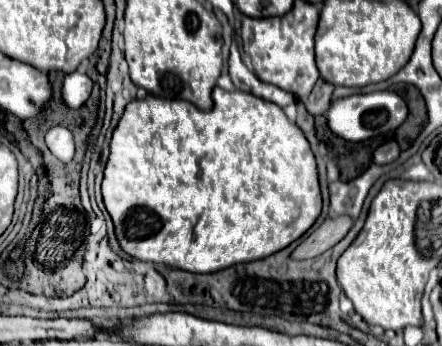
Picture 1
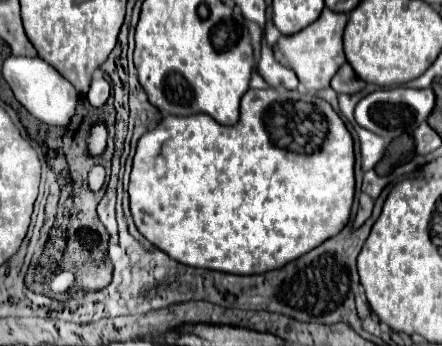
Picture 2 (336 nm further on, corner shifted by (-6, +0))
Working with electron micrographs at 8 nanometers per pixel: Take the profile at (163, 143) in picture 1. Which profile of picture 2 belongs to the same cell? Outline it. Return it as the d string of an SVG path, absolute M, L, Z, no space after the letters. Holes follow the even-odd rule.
M248 90L242 96L242 116L234 126L222 126L208 114L196 116L166 116L154 130L146 132L136 148L132 174L130 174L130 210L138 230L160 250L164 250L174 260L208 270L220 270L230 274L262 274L268 270L282 268L284 264L300 258L312 248L320 246L324 240L336 236L350 220L350 210L354 202L354 140L348 132L342 118L334 112L334 108L314 96L304 96L298 90Z

